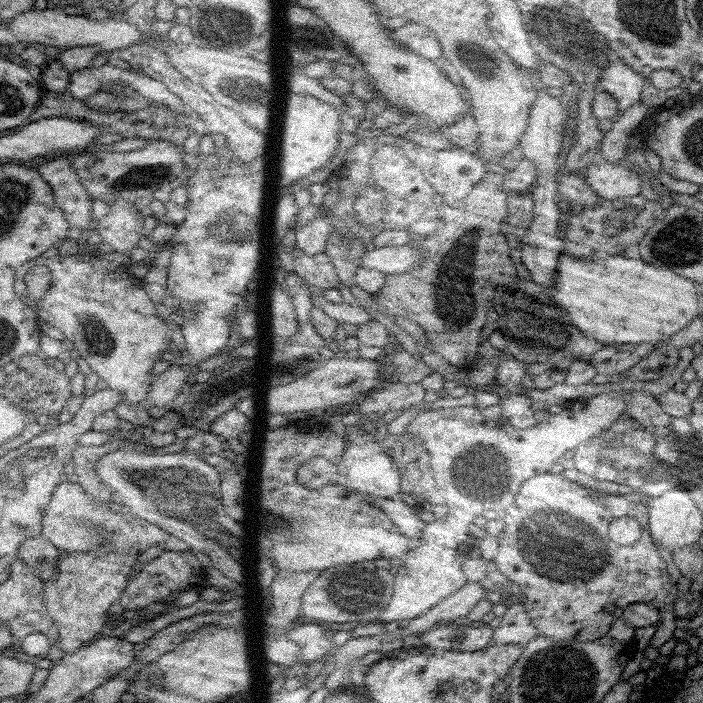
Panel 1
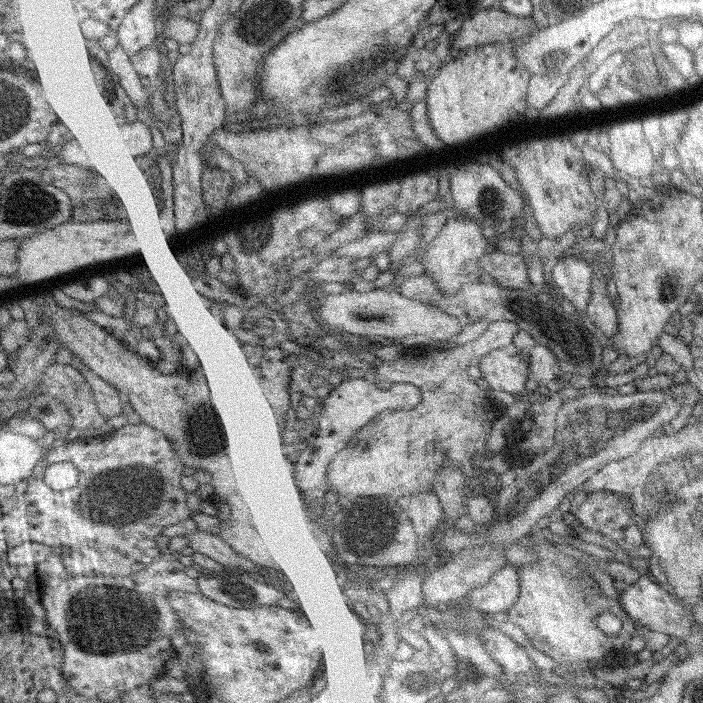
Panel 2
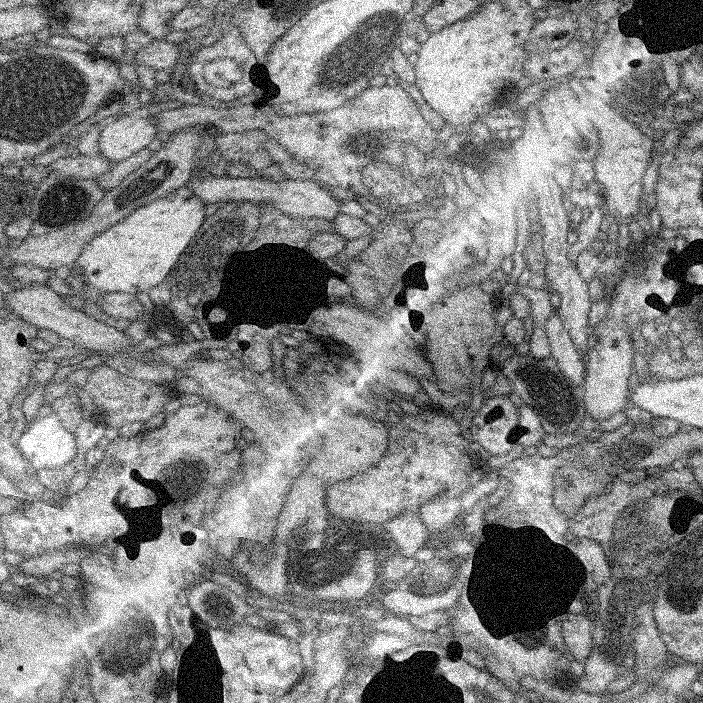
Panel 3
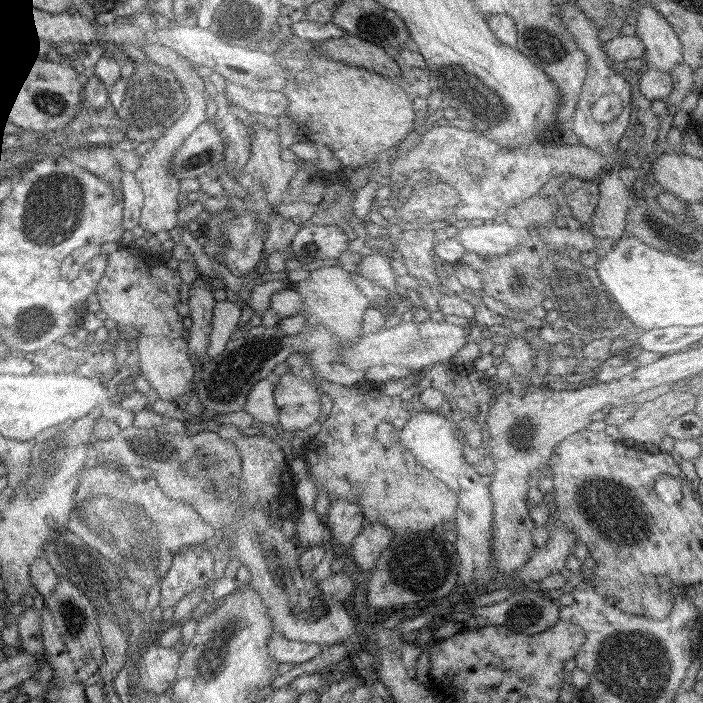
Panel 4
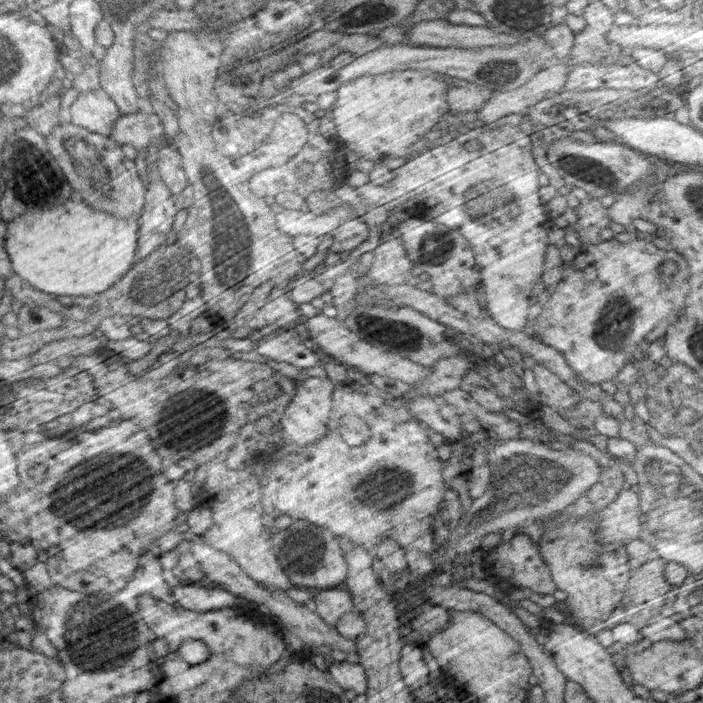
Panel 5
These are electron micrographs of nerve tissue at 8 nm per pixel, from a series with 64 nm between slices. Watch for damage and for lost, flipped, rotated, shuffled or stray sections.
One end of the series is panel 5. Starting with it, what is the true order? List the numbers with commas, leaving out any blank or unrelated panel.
5, 1, 2, 4, 3

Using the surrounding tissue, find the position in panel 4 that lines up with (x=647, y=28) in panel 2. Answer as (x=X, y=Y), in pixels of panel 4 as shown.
(x=153, y=58)

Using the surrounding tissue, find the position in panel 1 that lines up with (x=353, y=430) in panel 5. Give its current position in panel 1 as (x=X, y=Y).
(x=315, y=473)

